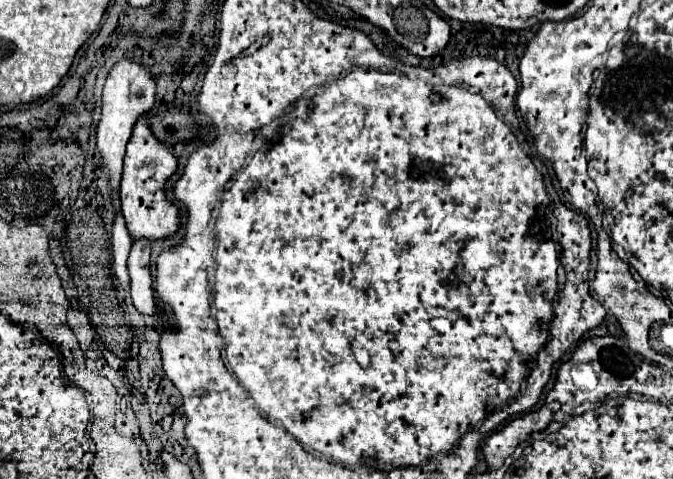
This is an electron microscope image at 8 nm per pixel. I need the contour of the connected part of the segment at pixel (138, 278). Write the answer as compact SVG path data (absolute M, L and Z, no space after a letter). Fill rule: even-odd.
M148 240L134 242L128 258L132 304L144 316L156 316L160 312L156 294L152 288L152 276L150 276L150 248L152 244Z

